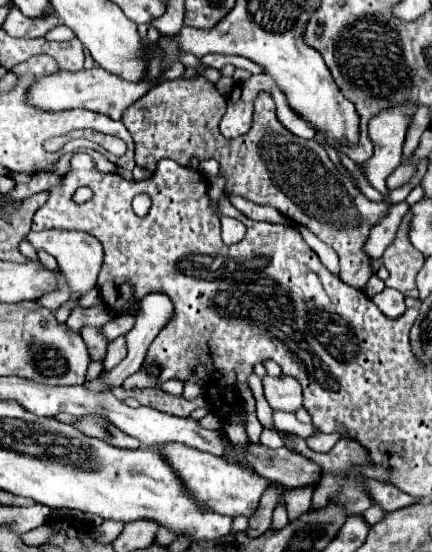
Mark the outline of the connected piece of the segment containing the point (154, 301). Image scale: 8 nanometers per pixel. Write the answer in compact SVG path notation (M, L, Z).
M151 292L141 300L141 314L137 316L135 328L127 334L127 358L107 372L103 380L93 380L87 384L87 388L95 390L107 390L111 386L121 386L125 378L135 374L149 350L149 344L159 334L159 330L169 322L173 316L173 304L167 294L163 292Z

